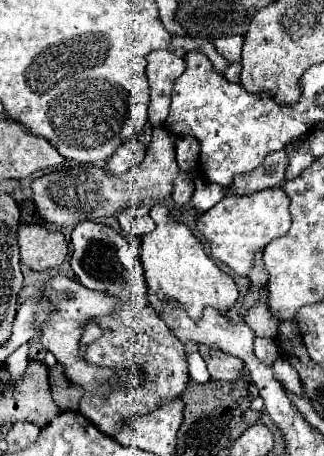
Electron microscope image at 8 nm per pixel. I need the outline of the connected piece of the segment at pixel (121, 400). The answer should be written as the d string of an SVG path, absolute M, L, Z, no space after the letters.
M80 221L74 231L72 231L72 257L70 257L70 265L72 271L76 273L78 281L88 287L88 289L98 289L98 291L108 291L112 295L120 295L126 303L124 309L114 317L104 317L98 319L96 323L104 329L104 335L90 343L86 347L84 359L90 361L90 365L98 365L98 367L108 367L108 369L140 369L142 373L142 381L138 387L134 385L106 385L106 381L102 385L98 385L98 389L94 389L94 393L86 393L80 399L80 413L94 423L102 433L106 435L114 435L122 425L138 419L140 415L148 413L150 409L154 409L158 403L180 397L180 393L184 391L186 383L188 383L188 365L186 365L186 351L184 345L170 333L170 329L166 329L164 321L156 315L154 307L148 301L146 295L146 283L144 283L144 271L142 271L142 263L140 263L140 255L138 249L132 247L118 231L114 231L110 225L104 223L94 223L94 221Z

